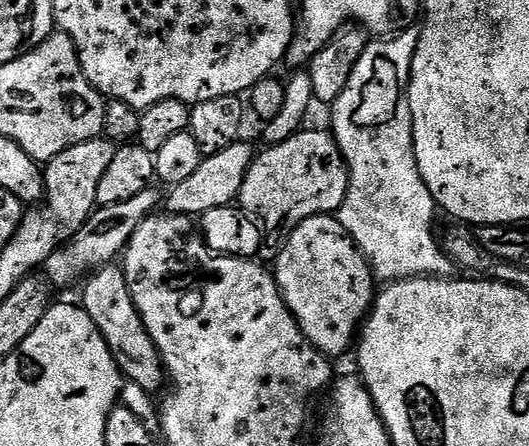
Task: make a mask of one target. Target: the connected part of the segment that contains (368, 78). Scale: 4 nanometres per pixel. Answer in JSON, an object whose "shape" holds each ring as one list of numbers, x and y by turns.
{"shape":[[404,28,391,36,381,37,379,40,369,41,368,47,362,52,358,64,354,64,354,72,350,72,350,80,346,88,342,88,342,96,338,96,336,102,331,103,332,126,330,133,336,139,338,148,342,152,344,161,348,164,348,191,344,197,344,203,340,206,338,217,342,228,350,237,356,241,356,246,364,253,364,259,367,260,372,268,373,275,377,279,384,278,385,283,398,282,402,278,423,278,425,276,448,276,453,273,454,267,452,261,444,255,441,243,438,238,432,235,432,221,438,215,438,207,434,196,430,196,430,188,426,188,426,180,422,180,422,172,418,172,418,160,414,156,414,136,412,135,412,117,408,107,408,81,412,71,412,61,416,51,417,31,412,28]]}

